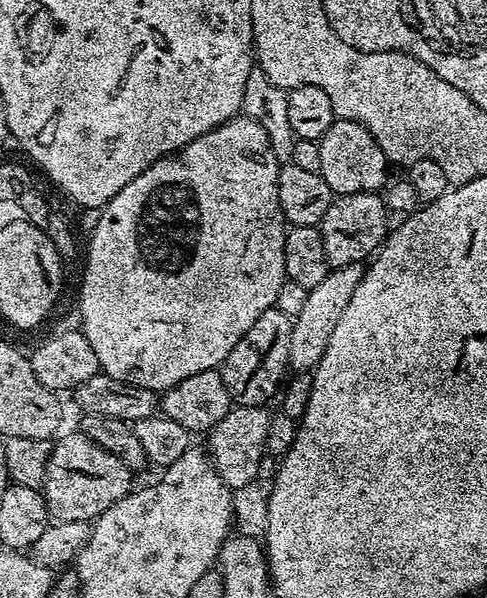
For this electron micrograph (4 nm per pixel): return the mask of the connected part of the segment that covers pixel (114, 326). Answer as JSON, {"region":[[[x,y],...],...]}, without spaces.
{"region":[[[245,116],[229,118],[228,121],[204,132],[196,140],[192,140],[184,149],[156,160],[132,184],[124,184],[112,200],[101,207],[100,222],[96,230],[88,237],[90,251],[86,254],[86,271],[82,274],[82,299],[78,306],[82,309],[82,335],[92,344],[92,352],[96,352],[98,369],[103,374],[112,376],[112,380],[120,380],[124,384],[136,384],[140,388],[148,388],[161,392],[180,384],[180,380],[188,380],[188,376],[198,376],[217,371],[222,362],[240,344],[240,336],[256,324],[260,312],[271,309],[274,302],[282,294],[282,285],[288,279],[284,268],[284,240],[288,223],[282,215],[278,199],[278,168],[280,160],[274,155],[272,144],[268,140],[268,132],[260,128],[256,120]]]}

